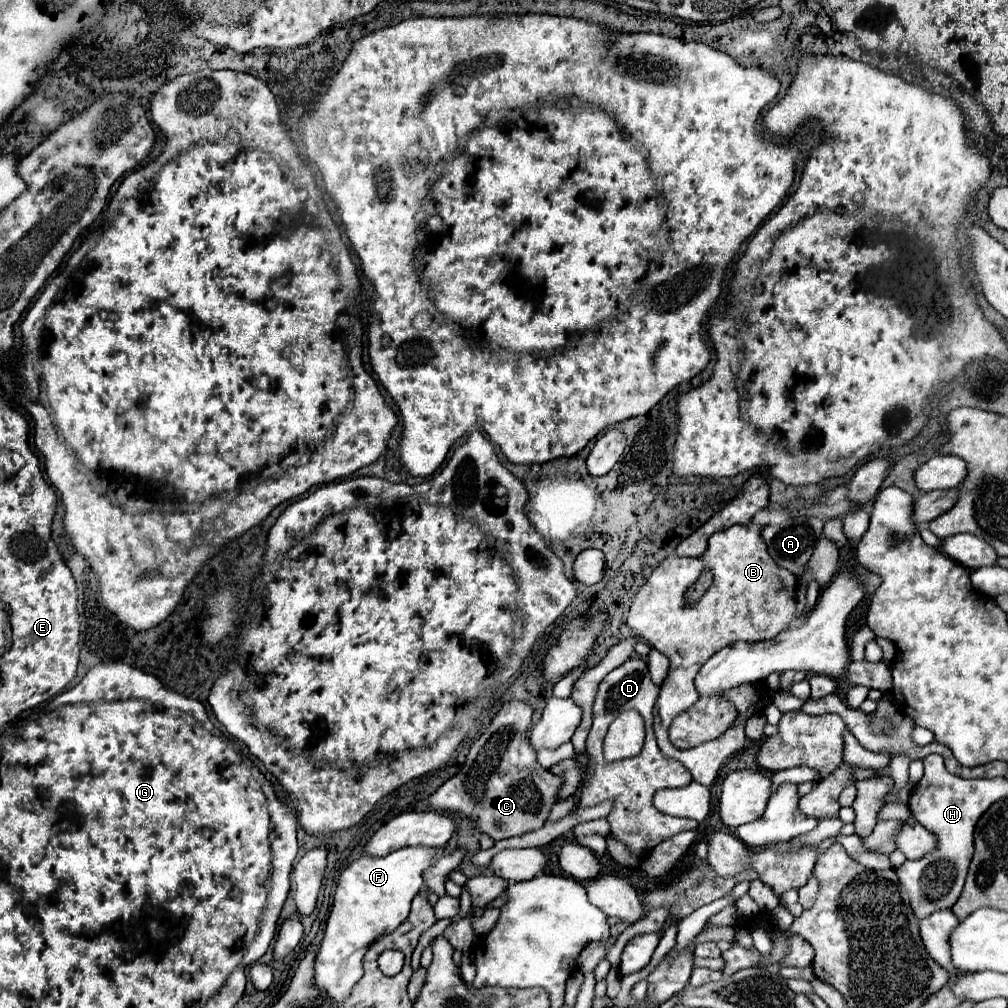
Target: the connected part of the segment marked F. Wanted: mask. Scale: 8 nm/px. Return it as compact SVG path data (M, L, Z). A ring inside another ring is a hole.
M412 846L412 848L400 848L388 856L368 856L354 860L338 880L334 906L330 912L330 918L326 922L326 936L320 944L318 958L316 958L316 986L324 988L334 1000L344 1000L350 996L352 986L362 978L362 958L372 942L376 942L382 934L396 930L410 914L412 898L420 892L424 886L424 872L434 864L434 858L438 854L438 848L424 848L424 846Z

